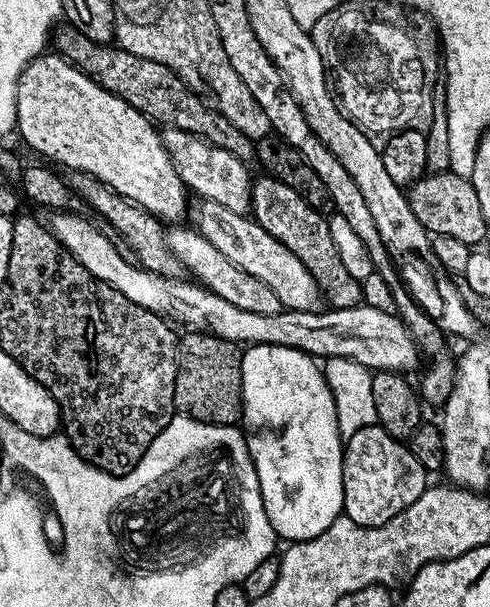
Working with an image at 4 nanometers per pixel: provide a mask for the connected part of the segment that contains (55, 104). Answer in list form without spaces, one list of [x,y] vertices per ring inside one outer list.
[[[42,53],[32,62],[28,62],[19,76],[16,133],[21,133],[22,140],[35,153],[50,158],[45,159],[50,163],[62,162],[63,165],[70,166],[70,171],[98,178],[115,193],[130,198],[162,223],[180,223],[185,214],[187,187],[177,174],[173,158],[165,147],[165,139],[159,133],[158,127],[119,96],[99,88],[99,84],[92,82],[82,70],[76,70],[60,53],[49,53]]]

